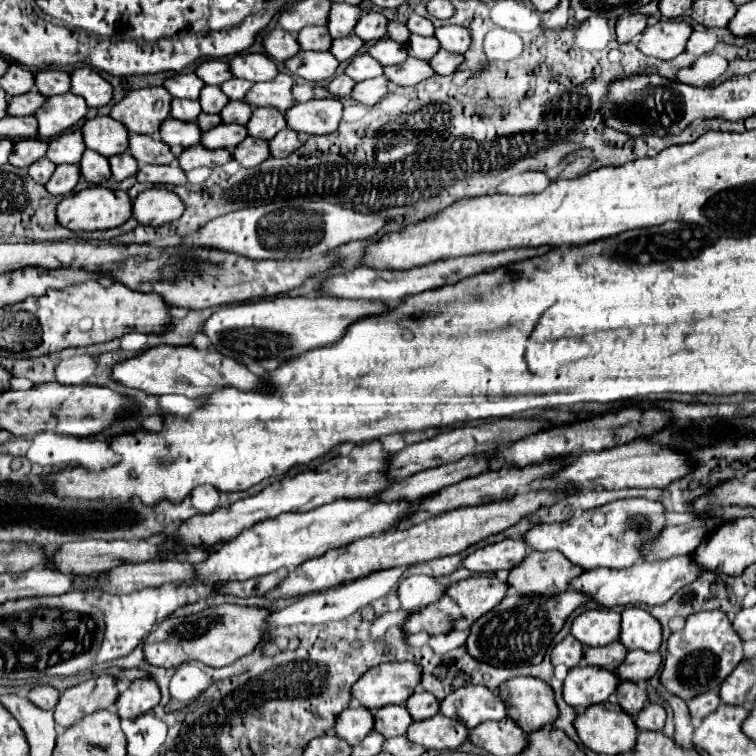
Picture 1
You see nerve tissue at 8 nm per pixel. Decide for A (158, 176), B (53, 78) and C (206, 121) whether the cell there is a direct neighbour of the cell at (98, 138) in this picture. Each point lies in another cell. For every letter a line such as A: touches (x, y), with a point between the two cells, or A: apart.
A: apart
B: apart
C: apart

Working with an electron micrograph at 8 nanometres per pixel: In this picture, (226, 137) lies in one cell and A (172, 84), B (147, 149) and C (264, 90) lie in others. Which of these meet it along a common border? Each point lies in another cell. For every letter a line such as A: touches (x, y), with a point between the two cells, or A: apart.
A: apart
B: apart
C: apart

